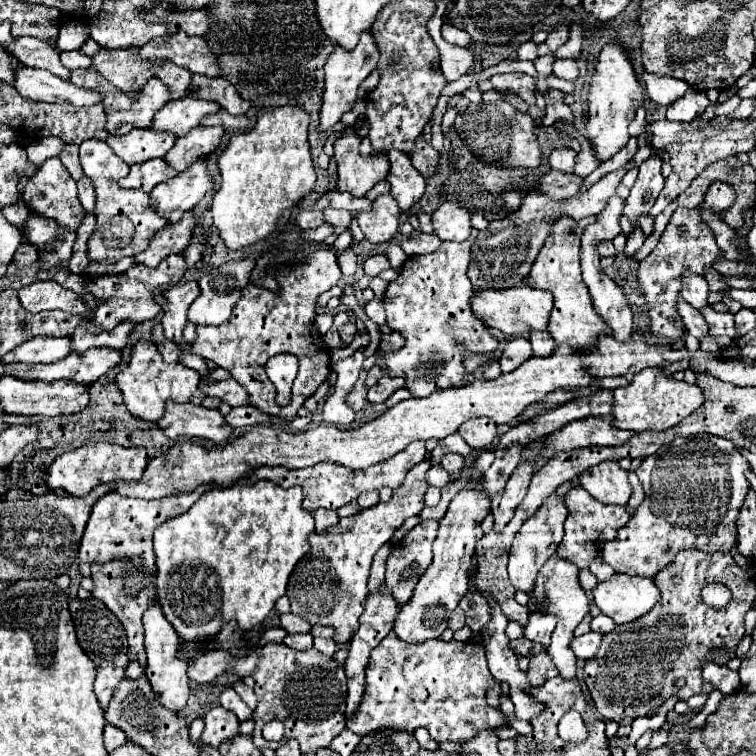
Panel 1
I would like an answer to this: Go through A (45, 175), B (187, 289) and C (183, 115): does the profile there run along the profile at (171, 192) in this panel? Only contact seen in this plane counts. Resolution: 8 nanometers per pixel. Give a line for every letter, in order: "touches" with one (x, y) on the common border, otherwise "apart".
A: apart
B: apart
C: apart

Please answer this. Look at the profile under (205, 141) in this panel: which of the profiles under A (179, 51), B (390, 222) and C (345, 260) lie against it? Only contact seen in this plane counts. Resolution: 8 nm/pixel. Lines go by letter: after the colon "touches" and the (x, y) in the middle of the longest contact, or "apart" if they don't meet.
A: apart
B: apart
C: apart

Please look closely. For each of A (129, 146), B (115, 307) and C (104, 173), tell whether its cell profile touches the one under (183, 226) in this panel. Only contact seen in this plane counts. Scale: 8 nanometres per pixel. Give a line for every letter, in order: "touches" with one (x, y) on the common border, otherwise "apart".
A: apart
B: touches (159, 262)
C: touches (151, 240)

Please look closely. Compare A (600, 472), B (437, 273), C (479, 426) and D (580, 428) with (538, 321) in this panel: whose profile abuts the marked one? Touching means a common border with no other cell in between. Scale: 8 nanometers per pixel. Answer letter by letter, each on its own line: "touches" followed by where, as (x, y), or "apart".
A: apart
B: touches (474, 312)
C: apart
D: apart

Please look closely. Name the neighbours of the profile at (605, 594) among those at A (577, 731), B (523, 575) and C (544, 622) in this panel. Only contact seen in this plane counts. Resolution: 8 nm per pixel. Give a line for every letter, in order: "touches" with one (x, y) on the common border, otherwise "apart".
A: apart
B: apart
C: apart

